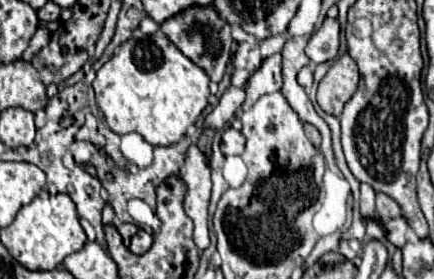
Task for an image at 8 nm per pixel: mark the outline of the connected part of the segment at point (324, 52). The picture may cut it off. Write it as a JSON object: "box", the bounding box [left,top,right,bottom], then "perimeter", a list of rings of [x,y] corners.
{"box":[306,18,340,64],"perimeter":[[[326,18],[324,24],[320,26],[320,30],[310,36],[306,54],[314,64],[322,64],[322,62],[330,62],[338,56],[338,46],[340,46],[338,20]]]}

